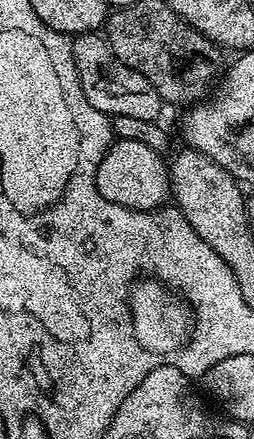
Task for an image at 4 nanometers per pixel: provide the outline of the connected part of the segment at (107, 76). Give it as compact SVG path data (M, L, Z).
M85 32L76 35L71 40L73 50L73 62L79 75L81 86L85 90L85 98L89 106L97 106L109 117L124 116L125 118L141 118L142 120L158 121L159 111L165 108L165 103L152 82L125 66L120 58L117 58L110 43L102 35Z

